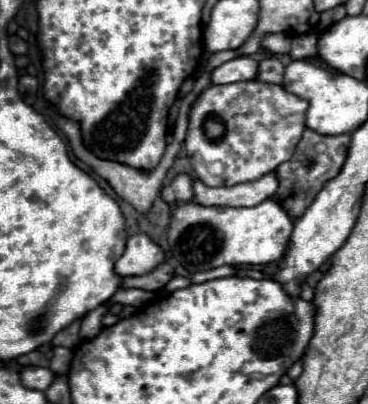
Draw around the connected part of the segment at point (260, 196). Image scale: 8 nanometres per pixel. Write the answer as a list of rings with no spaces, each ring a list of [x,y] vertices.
[[[274,172],[254,180],[254,182],[242,182],[234,186],[224,188],[210,188],[198,178],[192,182],[192,202],[200,206],[256,206],[270,198],[274,190],[278,188],[278,180],[274,178]]]

